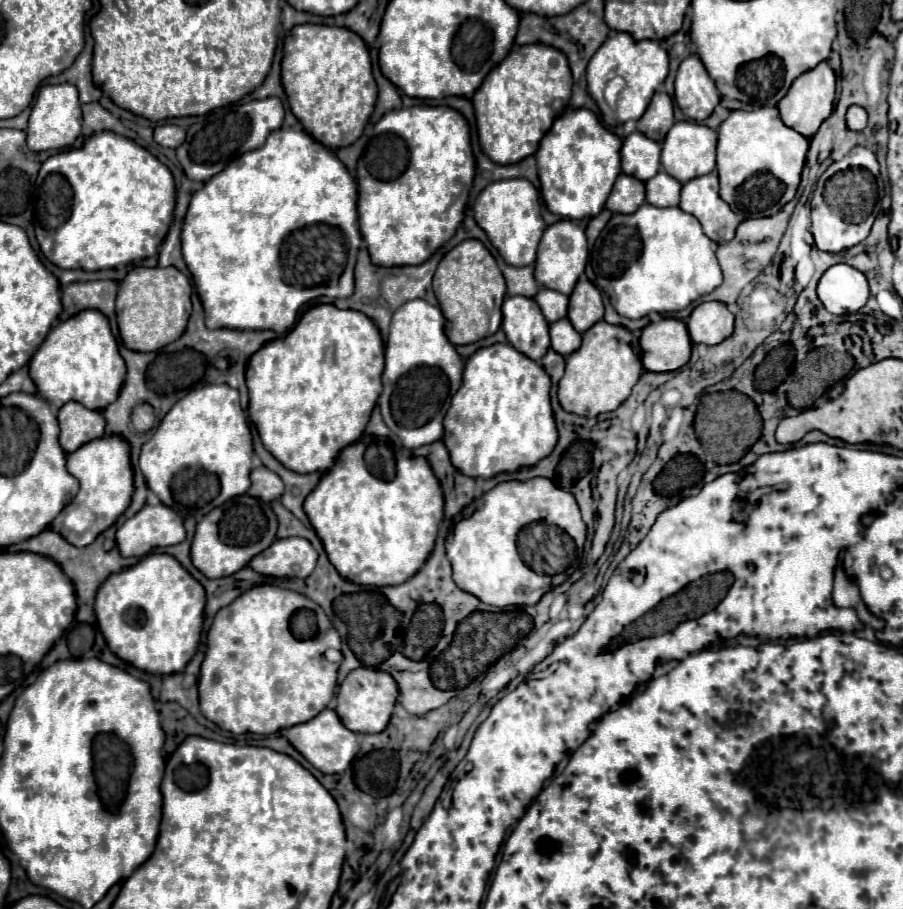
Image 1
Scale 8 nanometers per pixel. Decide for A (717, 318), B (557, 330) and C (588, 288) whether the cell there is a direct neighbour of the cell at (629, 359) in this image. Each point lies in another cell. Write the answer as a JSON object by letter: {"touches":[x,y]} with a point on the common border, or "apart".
{"A":"apart","B":{"touches":[576,349]},"C":{"touches":[592,325]}}

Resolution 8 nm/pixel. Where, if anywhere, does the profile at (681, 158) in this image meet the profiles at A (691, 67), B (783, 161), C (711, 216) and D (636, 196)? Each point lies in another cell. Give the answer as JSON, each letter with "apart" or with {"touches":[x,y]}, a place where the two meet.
{"A":{"touches":[694,120]},"B":{"touches":[716,150]},"C":{"touches":[699,176]},"D":"apart"}

